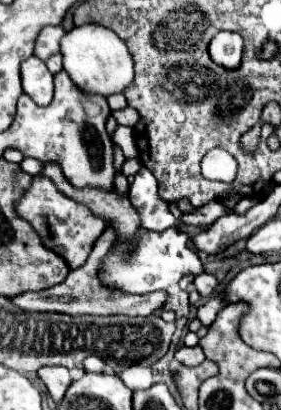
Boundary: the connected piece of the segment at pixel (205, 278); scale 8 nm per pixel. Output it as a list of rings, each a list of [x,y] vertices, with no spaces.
[[[201,273],[201,275],[195,277],[195,287],[197,287],[197,291],[201,293],[203,299],[207,299],[207,297],[215,291],[217,285],[219,285],[219,281],[217,281],[217,277],[211,275],[211,273]]]

